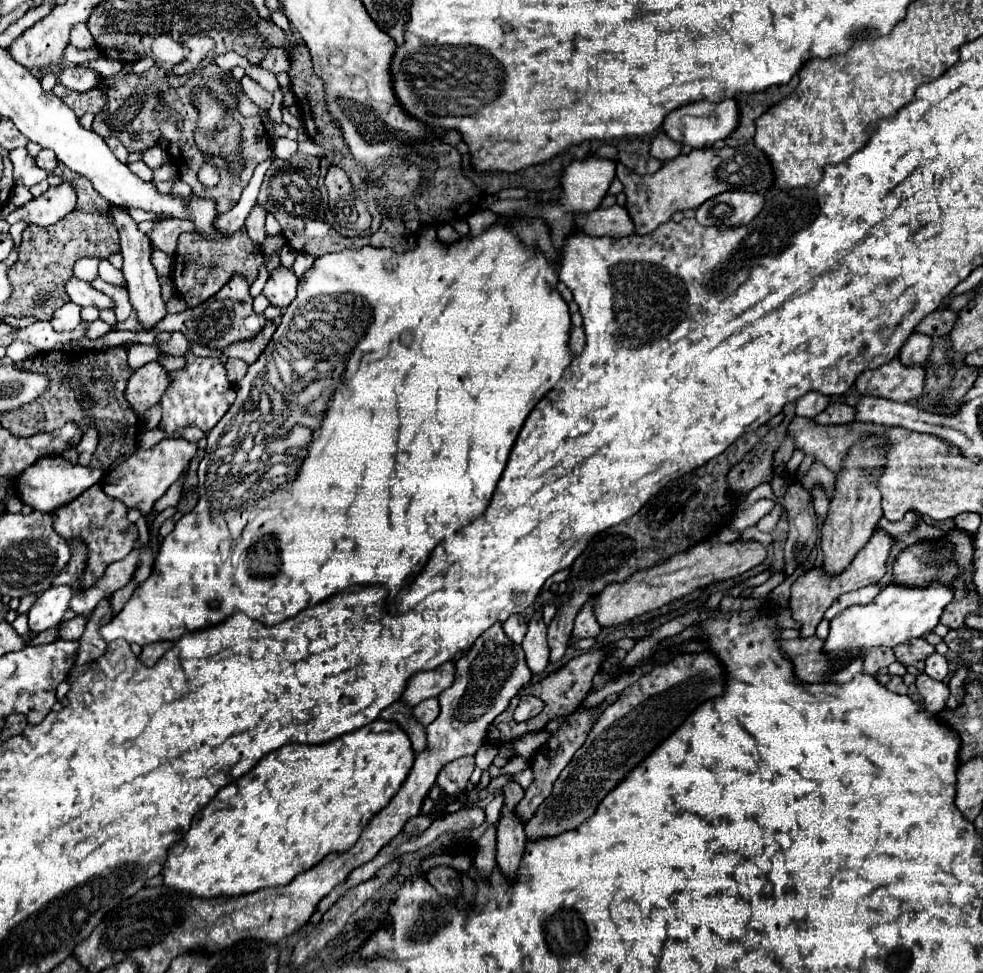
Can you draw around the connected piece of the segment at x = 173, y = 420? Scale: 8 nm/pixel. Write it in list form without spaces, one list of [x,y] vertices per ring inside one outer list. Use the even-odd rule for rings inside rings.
[[[193,352],[185,354],[185,366],[181,370],[169,372],[171,384],[161,398],[161,410],[163,418],[159,428],[173,436],[175,432],[181,432],[187,426],[197,426],[203,432],[209,432],[231,408],[235,400],[235,388],[225,376],[225,366],[219,358],[199,358]]]

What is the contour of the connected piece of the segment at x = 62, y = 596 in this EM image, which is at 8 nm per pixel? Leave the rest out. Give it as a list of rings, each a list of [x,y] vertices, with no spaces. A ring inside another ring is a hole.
[[[51,586],[47,592],[41,592],[27,614],[29,628],[33,632],[45,632],[49,628],[55,628],[63,620],[63,614],[67,612],[73,594],[75,590],[67,586]]]

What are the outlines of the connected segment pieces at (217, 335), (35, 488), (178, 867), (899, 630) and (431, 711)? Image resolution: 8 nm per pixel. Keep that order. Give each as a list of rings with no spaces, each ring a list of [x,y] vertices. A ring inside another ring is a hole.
[[[231,276],[227,286],[223,286],[215,296],[211,296],[211,300],[205,300],[203,304],[199,304],[199,308],[191,308],[181,314],[165,316],[159,322],[159,328],[155,330],[155,334],[179,330],[191,342],[197,342],[201,346],[207,346],[207,348],[219,350],[219,352],[223,352],[227,346],[231,346],[235,342],[249,340],[255,334],[259,334],[267,324],[267,318],[253,310],[253,296],[251,296],[249,288],[251,288],[251,284],[247,284],[247,280],[243,280],[243,276]]]
[[[47,456],[37,460],[33,466],[29,466],[23,476],[17,478],[17,492],[19,498],[29,504],[33,510],[39,512],[53,512],[55,508],[67,504],[69,500],[75,500],[79,492],[85,492],[93,484],[99,484],[105,476],[105,470],[95,470],[95,468],[85,468],[85,466],[75,466],[63,456]]]
[[[375,720],[355,732],[349,732],[347,736],[339,736],[327,744],[317,744],[317,746],[305,746],[305,744],[287,744],[267,756],[263,756],[263,760],[259,760],[259,764],[255,764],[255,768],[251,768],[251,772],[243,774],[239,780],[235,780],[233,784],[225,786],[221,792],[217,792],[217,796],[211,800],[211,804],[207,804],[203,810],[199,810],[193,816],[191,828],[189,832],[183,836],[181,840],[176,842],[168,851],[167,860],[163,864],[161,876],[163,876],[163,886],[195,896],[195,898],[211,898],[211,896],[223,896],[223,898],[235,898],[241,896],[245,892],[257,892],[263,888],[273,888],[279,884],[287,884],[291,882],[299,872],[305,872],[309,868],[313,868],[317,862],[321,862],[327,854],[337,852],[343,854],[349,848],[355,846],[355,842],[359,840],[363,828],[371,822],[371,818],[383,810],[387,806],[387,802],[395,796],[395,792],[401,788],[401,784],[405,782],[411,766],[415,760],[415,752],[411,748],[411,742],[407,738],[407,734],[393,722],[381,722]]]
[[[889,584],[871,604],[847,608],[831,620],[831,638],[827,636],[825,640],[825,654],[839,664],[827,680],[833,684],[847,684],[862,671],[863,660],[871,648],[895,648],[913,638],[925,636],[939,624],[939,616],[951,600],[953,592],[941,584],[931,584],[929,588],[899,588]]]
[[[437,698],[423,700],[421,704],[417,704],[413,708],[413,718],[423,726],[429,726],[437,716],[439,716],[439,700]]]

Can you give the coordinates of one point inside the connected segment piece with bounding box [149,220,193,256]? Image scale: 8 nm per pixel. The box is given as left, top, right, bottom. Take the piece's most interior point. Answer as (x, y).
(164, 236)

